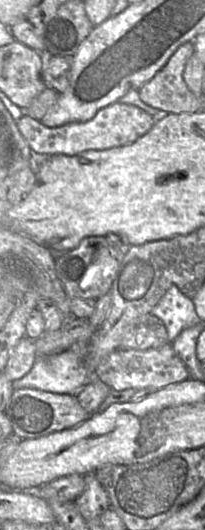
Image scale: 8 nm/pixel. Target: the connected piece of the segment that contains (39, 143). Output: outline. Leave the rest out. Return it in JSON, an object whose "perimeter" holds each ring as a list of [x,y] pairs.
{"perimeter":[[[118,101],[99,110],[89,121],[68,123],[55,128],[47,127],[25,113],[16,120],[19,131],[33,153],[68,156],[88,150],[106,150],[131,144],[149,132],[155,122],[153,116],[142,109]]]}

